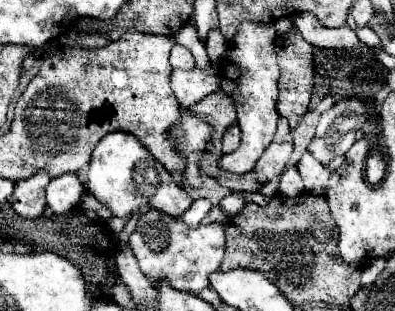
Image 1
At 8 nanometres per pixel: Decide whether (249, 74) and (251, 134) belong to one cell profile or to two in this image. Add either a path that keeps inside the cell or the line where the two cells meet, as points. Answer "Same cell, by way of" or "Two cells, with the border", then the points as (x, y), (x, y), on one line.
Same cell, by way of (258, 105)

